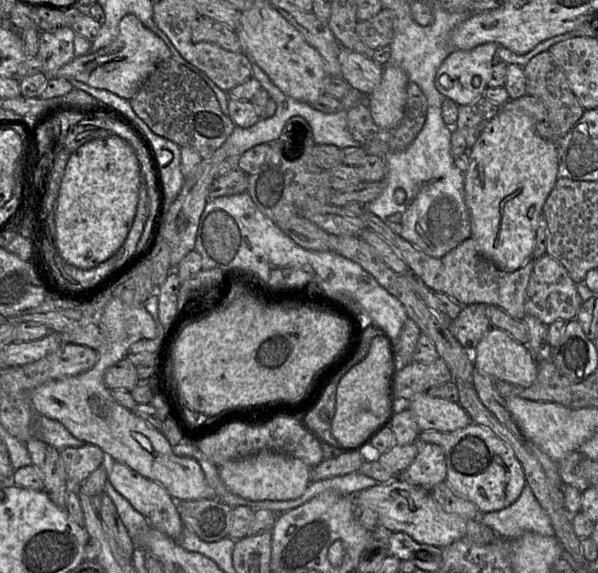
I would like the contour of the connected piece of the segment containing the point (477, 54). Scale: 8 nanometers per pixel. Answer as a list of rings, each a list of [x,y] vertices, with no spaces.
[[[484,43],[471,50],[454,49],[443,61],[435,76],[437,90],[446,98],[460,105],[467,105],[482,97],[489,87],[488,82],[492,76],[493,65],[500,60],[497,49],[502,45],[497,43]]]

